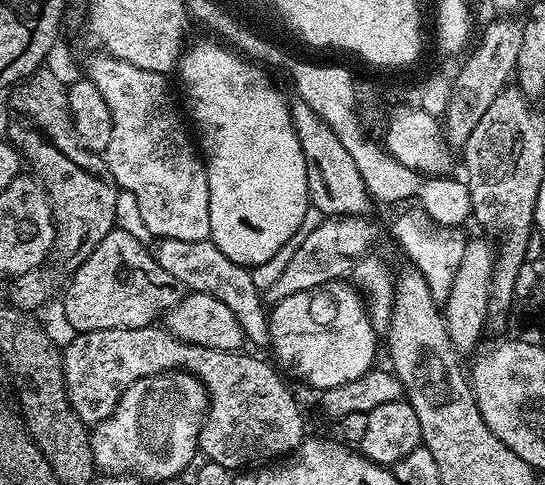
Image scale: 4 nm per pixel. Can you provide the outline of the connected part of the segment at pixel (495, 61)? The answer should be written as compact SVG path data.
M493 17L485 27L485 32L481 35L481 40L464 56L465 64L461 67L461 72L451 79L453 92L449 98L449 104L443 116L443 134L445 142L450 148L464 148L467 137L471 137L471 129L479 125L479 120L483 118L483 113L499 97L499 93L510 86L514 78L517 62L519 61L519 49L523 42L523 25L521 19L517 17Z

